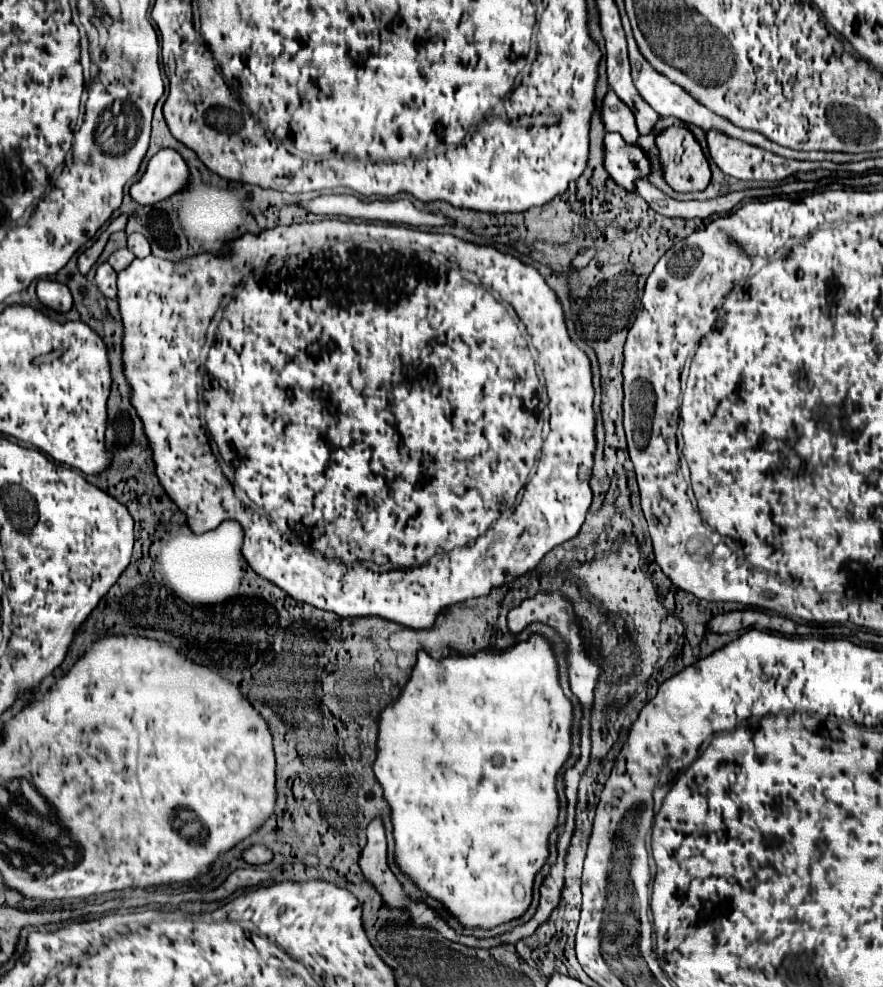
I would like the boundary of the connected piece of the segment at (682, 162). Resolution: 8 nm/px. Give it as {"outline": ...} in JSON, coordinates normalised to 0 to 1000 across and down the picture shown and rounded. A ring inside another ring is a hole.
{"outline":[[[775,127],[770,129],[759,129],[754,131],[752,135],[747,135],[743,139],[743,147],[747,151],[747,161],[750,161],[750,169],[752,169],[752,181],[757,183],[757,187],[763,191],[763,194],[772,194],[772,196],[779,196],[779,194],[797,194],[804,185],[804,179],[806,179],[806,173],[804,173],[804,167],[802,167],[802,161],[793,149],[793,145],[788,143],[788,139],[784,137],[784,133]]]}

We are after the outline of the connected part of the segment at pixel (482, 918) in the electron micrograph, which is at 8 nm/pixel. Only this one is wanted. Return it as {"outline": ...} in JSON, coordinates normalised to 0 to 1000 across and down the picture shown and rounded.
{"outline":[[[600,643],[596,649],[589,649],[571,660],[553,656],[539,664],[507,666],[507,670],[494,670],[485,662],[473,662],[473,670],[467,678],[464,688],[458,692],[451,708],[439,712],[428,724],[428,751],[426,751],[426,769],[421,773],[424,787],[433,797],[433,807],[442,816],[444,846],[446,846],[446,874],[453,884],[460,887],[476,903],[492,909],[525,941],[559,941],[569,935],[582,933],[596,925],[602,915],[602,899],[607,884],[621,872],[621,850],[632,834],[632,803],[630,803],[630,785],[641,773],[648,761],[648,728],[650,718],[646,708],[636,702],[632,690],[632,672],[625,658],[625,651],[616,643]]]}

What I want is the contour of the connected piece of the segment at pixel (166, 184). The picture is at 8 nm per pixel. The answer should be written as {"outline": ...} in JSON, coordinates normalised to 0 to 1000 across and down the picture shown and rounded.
{"outline":[[[181,151],[170,163],[163,177],[149,185],[147,198],[161,208],[172,208],[211,191],[215,173],[206,157],[197,151]]]}

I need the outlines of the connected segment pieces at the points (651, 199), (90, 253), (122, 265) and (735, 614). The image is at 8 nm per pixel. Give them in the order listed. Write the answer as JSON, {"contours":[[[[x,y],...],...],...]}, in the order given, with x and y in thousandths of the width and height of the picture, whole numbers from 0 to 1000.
{"contours":[[[[723,181],[720,183],[720,194],[732,202],[732,206],[747,218],[752,220],[775,220],[775,222],[800,222],[804,218],[811,216],[824,216],[829,214],[838,204],[844,202],[869,201],[873,198],[891,198],[907,194],[921,194],[925,188],[925,184],[898,184],[887,186],[879,190],[855,190],[836,194],[836,196],[824,196],[820,200],[811,200],[811,202],[802,202],[802,204],[768,204],[761,202],[759,198],[754,198],[752,194],[747,194],[745,189],[741,189],[736,183],[732,181]]],[[[111,242],[104,250],[100,250],[95,256],[91,256],[91,260],[88,260],[88,271],[91,271],[91,277],[93,279],[97,279],[100,275],[102,275],[102,271],[109,266],[109,262],[113,260],[113,256],[116,256],[116,252],[118,252],[118,242]]],[[[134,252],[134,254],[129,254],[127,258],[125,258],[125,262],[122,262],[122,266],[127,268],[127,273],[129,275],[138,275],[138,273],[143,273],[149,264],[152,264],[154,260],[152,260],[152,256],[147,254],[147,252]]],[[[829,619],[829,621],[820,621],[820,623],[811,623],[802,629],[802,639],[804,641],[829,641],[829,639],[838,639],[845,633],[840,633],[840,619]]]]}

